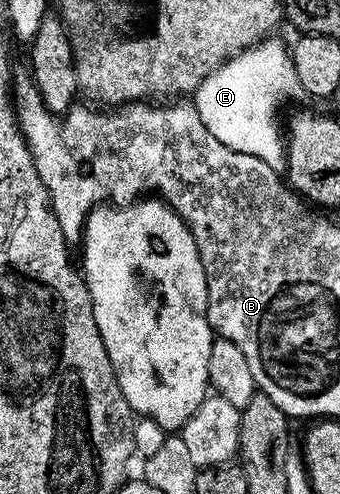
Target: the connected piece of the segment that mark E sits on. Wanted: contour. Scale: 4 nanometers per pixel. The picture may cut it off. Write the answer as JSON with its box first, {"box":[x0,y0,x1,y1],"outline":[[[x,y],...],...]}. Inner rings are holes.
{"box":[192,37,304,170],"outline":[[[269,37],[261,43],[257,43],[250,50],[244,50],[242,54],[230,58],[222,66],[208,75],[200,83],[198,90],[192,97],[193,106],[202,118],[202,123],[215,138],[235,152],[254,155],[261,161],[265,161],[270,167],[279,170],[285,162],[286,151],[284,139],[276,123],[276,111],[280,105],[290,99],[302,99],[304,87],[298,81],[297,71],[293,67],[291,54],[287,44],[285,45],[277,37]]]}

